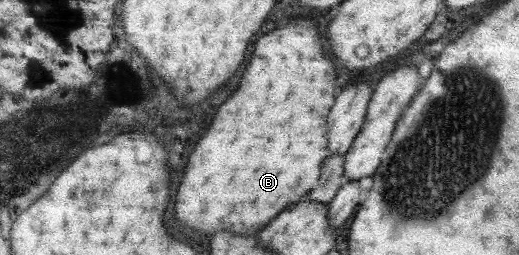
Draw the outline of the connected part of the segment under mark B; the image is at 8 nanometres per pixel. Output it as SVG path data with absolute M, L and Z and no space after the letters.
M307 17L293 19L285 27L255 39L239 87L219 107L217 117L196 144L197 149L195 145L193 155L188 156L174 204L181 223L197 229L205 237L211 237L221 229L255 235L289 204L308 200L307 193L318 185L321 161L327 157L325 117L335 99L335 65L319 43L317 25Z

